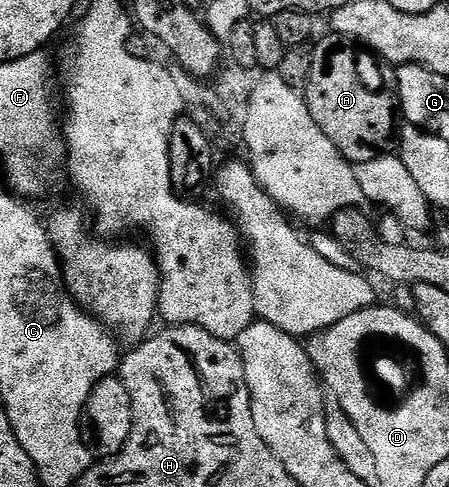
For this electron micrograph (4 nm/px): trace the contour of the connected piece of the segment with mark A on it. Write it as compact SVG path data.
M320 36L314 42L316 45L311 53L311 70L307 73L305 100L317 127L321 127L325 135L329 135L329 139L337 147L337 151L341 151L343 157L352 163L368 161L380 156L390 141L392 144L397 133L397 69L390 61L384 61L370 51L364 51L349 37L330 36Z

